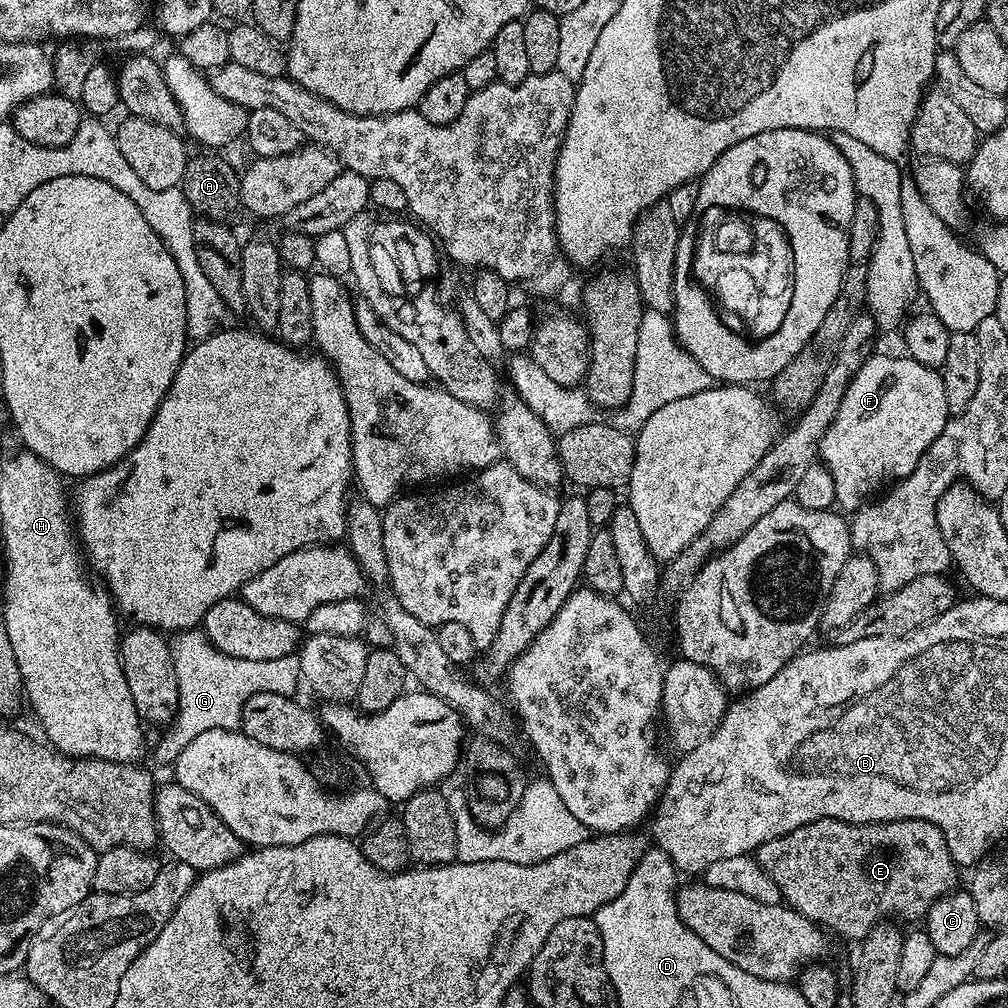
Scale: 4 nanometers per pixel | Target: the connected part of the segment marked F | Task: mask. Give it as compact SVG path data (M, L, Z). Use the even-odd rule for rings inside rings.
M873 354L866 362L862 362L862 366L846 386L842 404L838 406L820 443L819 459L830 470L830 478L834 478L836 504L848 514L856 512L873 495L871 492L879 484L888 486L893 481L909 476L914 466L918 466L918 458L926 454L930 442L934 442L934 438L942 434L942 426L946 426L950 415L946 406L946 386L940 372L922 366L922 362L914 362L907 354L899 355Z

